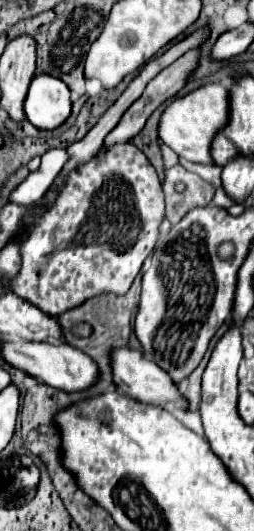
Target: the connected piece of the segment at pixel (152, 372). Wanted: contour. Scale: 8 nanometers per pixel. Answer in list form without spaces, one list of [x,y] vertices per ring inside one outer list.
[[[113,347],[113,351],[109,353],[109,363],[111,363],[111,371],[113,371],[113,383],[125,395],[129,395],[141,403],[153,403],[159,407],[173,403],[177,409],[185,411],[185,399],[181,397],[177,385],[173,385],[173,381],[169,381],[169,375],[159,365],[149,361],[141,351],[133,351],[129,347],[119,347],[119,349]]]

